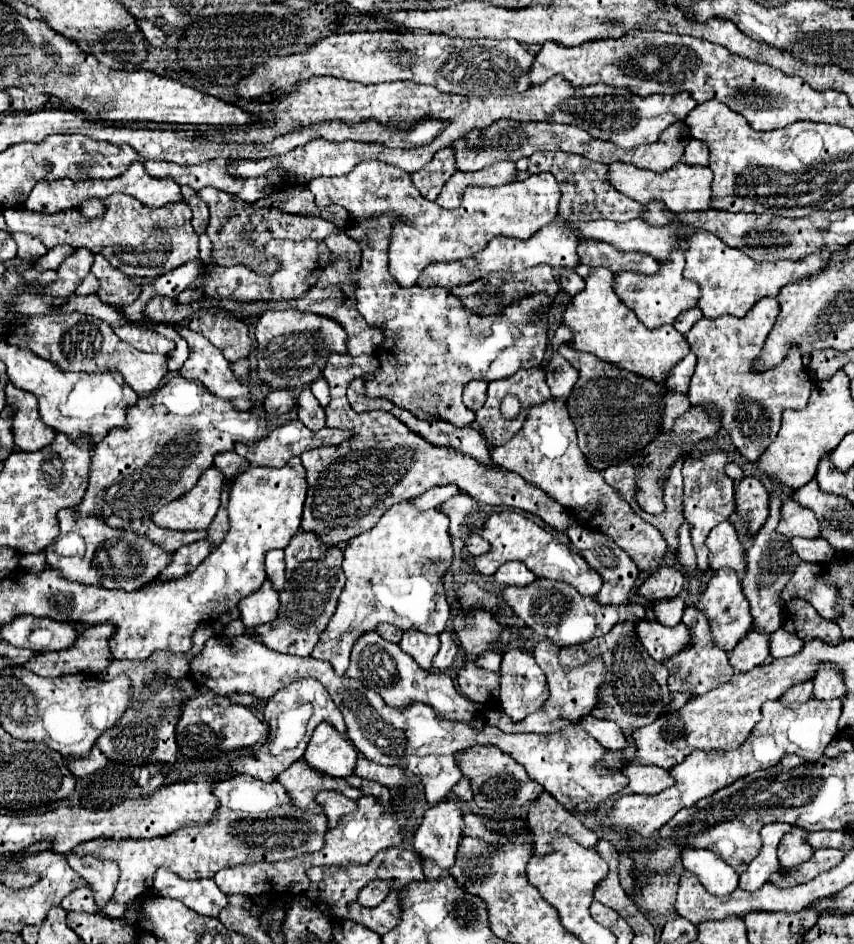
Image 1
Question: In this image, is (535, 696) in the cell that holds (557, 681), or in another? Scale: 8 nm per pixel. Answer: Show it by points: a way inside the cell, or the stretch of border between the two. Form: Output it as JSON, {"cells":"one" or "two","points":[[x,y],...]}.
{"cells":"two","points":[[502,709],[514,722],[519,722],[536,712],[536,710],[539,710],[549,698],[549,688],[544,668],[536,662],[533,653]]}

